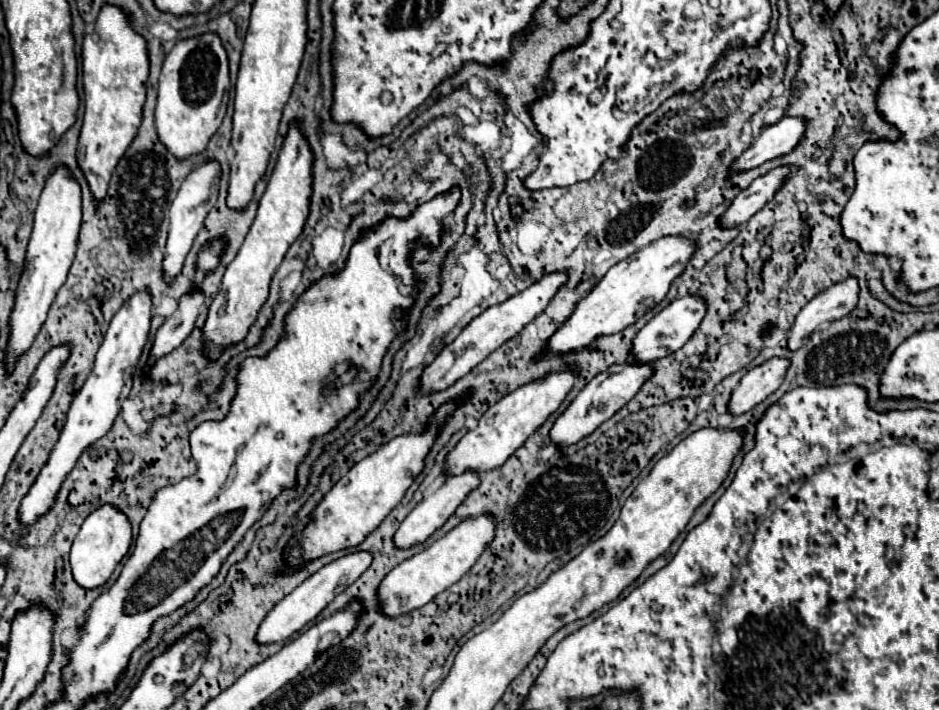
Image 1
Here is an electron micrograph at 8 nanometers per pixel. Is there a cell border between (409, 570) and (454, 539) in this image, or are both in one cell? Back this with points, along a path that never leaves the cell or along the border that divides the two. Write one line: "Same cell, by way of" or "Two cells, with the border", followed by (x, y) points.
Same cell, by way of (434, 562)

